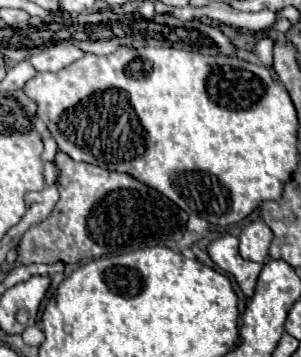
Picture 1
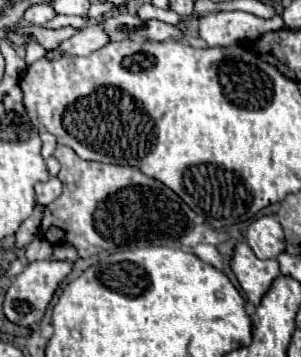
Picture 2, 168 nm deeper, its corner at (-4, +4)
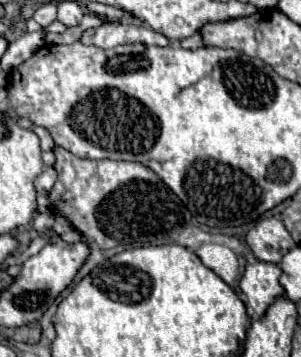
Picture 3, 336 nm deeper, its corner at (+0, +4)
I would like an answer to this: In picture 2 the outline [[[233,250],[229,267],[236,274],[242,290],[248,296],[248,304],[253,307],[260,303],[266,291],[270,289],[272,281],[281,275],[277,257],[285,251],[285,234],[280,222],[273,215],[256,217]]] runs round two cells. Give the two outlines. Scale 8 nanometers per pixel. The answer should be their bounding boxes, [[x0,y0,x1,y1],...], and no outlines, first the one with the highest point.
[[243,215,285,261],[229,239,281,307]]

